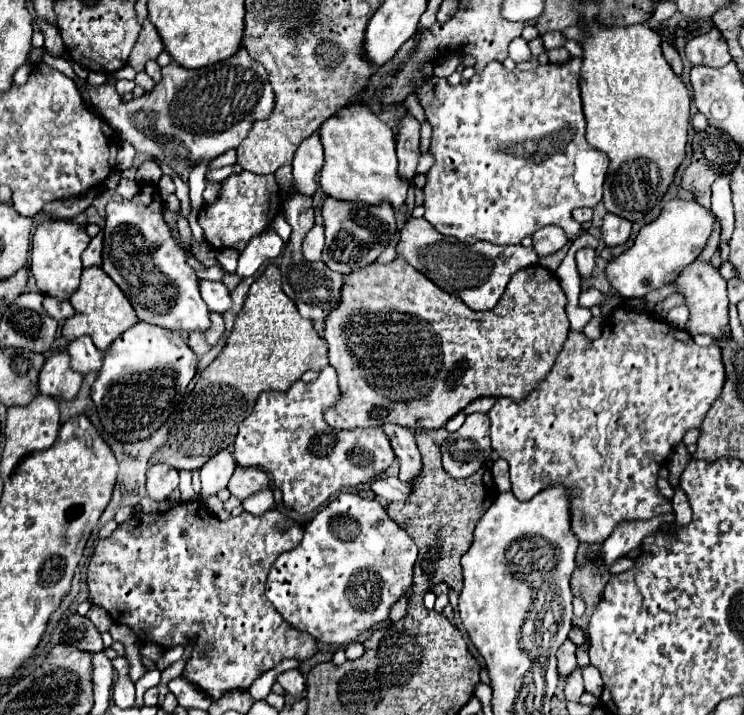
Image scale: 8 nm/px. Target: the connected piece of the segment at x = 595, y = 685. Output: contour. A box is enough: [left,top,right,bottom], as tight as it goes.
[581,664,603,696]

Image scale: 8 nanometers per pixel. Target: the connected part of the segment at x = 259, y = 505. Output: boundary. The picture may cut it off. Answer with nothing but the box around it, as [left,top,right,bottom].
[243,488,275,516]

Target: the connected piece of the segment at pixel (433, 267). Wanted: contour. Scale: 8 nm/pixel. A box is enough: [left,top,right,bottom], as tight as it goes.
[397,218,539,312]

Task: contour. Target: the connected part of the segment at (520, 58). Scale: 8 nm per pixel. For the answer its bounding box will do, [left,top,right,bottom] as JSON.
[509,38,531,64]

